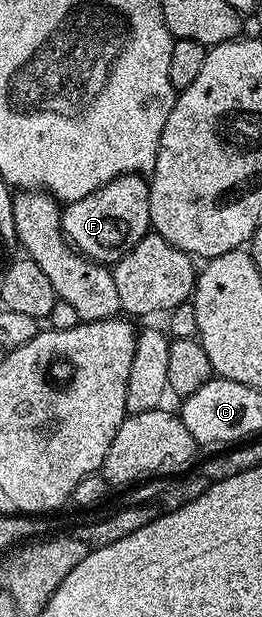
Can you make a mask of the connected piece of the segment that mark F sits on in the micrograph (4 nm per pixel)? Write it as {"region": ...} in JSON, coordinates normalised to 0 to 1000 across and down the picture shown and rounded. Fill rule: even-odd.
{"region":[[[523,280],[458,284],[351,310],[351,316],[271,326],[237,339],[237,379],[347,423],[431,426],[458,421],[576,371],[573,297]]]}

